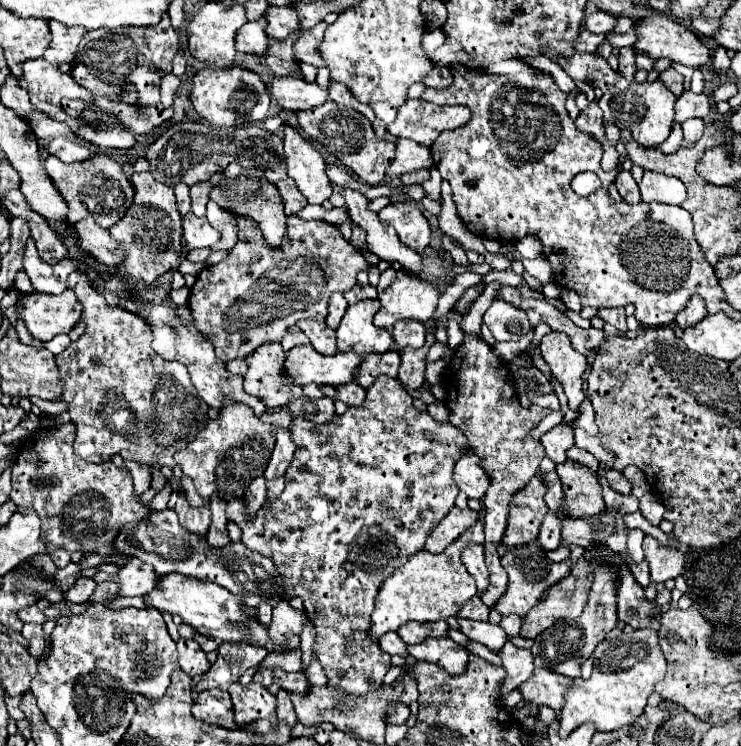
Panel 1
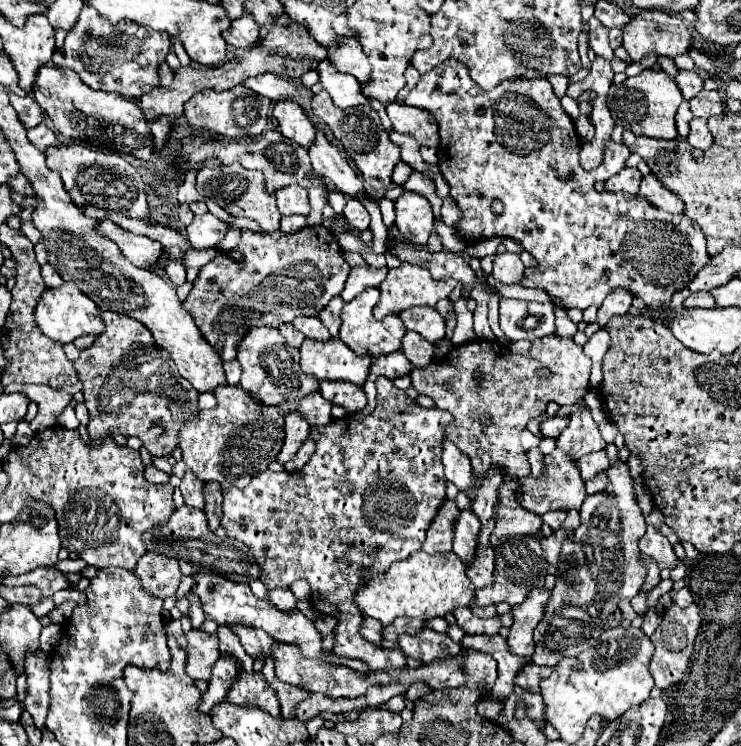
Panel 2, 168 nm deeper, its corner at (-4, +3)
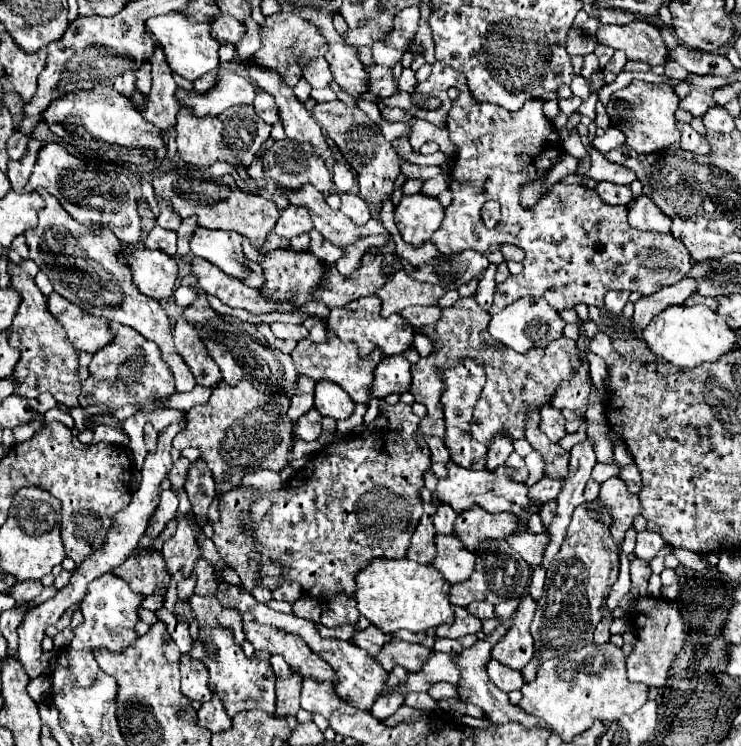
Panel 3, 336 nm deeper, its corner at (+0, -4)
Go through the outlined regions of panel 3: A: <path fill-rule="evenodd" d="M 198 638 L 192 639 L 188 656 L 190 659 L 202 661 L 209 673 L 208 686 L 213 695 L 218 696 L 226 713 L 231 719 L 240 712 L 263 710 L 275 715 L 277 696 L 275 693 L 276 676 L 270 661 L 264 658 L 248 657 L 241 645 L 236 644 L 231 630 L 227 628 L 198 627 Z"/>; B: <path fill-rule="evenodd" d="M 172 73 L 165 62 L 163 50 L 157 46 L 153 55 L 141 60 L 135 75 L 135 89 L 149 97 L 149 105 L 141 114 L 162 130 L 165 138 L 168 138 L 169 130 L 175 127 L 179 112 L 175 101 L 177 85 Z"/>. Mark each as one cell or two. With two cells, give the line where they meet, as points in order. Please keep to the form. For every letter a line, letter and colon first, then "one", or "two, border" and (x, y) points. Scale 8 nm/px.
A: one
B: two, border (146, 59), (150, 65), (151, 74), (151, 85), (148, 94)

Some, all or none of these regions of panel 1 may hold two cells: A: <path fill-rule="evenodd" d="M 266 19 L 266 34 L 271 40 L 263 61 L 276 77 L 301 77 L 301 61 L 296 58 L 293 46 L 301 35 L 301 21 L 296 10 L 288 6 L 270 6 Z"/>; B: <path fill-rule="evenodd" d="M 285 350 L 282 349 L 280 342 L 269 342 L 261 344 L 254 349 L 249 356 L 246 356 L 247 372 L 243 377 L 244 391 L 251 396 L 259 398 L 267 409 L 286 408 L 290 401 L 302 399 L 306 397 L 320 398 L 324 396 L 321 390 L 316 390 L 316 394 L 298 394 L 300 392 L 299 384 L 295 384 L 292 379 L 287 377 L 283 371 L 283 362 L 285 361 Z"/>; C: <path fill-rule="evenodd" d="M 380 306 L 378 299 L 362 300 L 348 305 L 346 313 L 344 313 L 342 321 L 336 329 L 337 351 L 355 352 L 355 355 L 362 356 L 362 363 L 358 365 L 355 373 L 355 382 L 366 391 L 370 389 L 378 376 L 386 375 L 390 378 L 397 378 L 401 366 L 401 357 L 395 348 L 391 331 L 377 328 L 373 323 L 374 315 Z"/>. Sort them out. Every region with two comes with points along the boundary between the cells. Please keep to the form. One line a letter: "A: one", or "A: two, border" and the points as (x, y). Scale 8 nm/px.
A: two, border (299, 30), (294, 30), (282, 39), (271, 41)
B: one
C: two, border (394, 348), (380, 354), (373, 352), (362, 356)

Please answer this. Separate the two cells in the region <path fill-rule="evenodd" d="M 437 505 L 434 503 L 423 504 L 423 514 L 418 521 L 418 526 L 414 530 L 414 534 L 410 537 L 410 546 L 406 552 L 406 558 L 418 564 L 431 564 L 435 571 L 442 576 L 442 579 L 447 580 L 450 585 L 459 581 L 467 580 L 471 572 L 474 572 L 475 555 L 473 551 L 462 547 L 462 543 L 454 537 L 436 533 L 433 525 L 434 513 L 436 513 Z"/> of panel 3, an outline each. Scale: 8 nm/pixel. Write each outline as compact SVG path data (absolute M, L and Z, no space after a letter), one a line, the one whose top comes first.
M424 503L422 517L418 521L414 534L411 534L410 546L408 546L405 557L418 562L418 564L431 564L431 561L434 559L436 552L434 536L437 533L434 529L433 517L436 510L436 504Z
M437 533L434 536L434 545L436 552L431 566L450 585L467 580L471 572L474 572L473 551L463 548L454 535Z

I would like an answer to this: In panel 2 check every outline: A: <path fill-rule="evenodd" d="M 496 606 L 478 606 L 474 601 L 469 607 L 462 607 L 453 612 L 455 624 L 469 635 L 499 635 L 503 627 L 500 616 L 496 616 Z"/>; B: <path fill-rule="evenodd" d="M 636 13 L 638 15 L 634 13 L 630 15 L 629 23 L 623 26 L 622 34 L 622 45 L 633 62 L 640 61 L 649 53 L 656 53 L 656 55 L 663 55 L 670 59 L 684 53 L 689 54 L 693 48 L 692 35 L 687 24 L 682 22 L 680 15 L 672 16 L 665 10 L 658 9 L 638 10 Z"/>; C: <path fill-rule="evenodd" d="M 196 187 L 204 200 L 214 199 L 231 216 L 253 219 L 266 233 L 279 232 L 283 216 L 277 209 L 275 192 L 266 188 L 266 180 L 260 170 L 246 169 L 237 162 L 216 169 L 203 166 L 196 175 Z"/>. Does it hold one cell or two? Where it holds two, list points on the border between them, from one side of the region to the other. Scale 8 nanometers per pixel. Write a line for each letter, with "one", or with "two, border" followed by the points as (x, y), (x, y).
A: two, border (469, 607), (478, 617), (495, 616)
B: one
C: one

